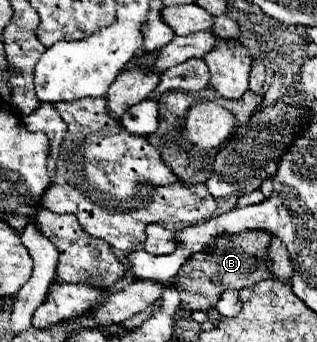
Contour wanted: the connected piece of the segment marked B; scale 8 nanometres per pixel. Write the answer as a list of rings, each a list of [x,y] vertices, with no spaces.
[[[243,231],[243,233],[223,233],[217,235],[209,247],[209,251],[197,253],[197,259],[187,259],[179,269],[175,281],[177,291],[181,293],[181,315],[191,317],[195,311],[211,311],[219,301],[219,295],[225,289],[243,289],[253,285],[255,281],[271,279],[267,273],[267,245],[269,233],[265,231]]]

